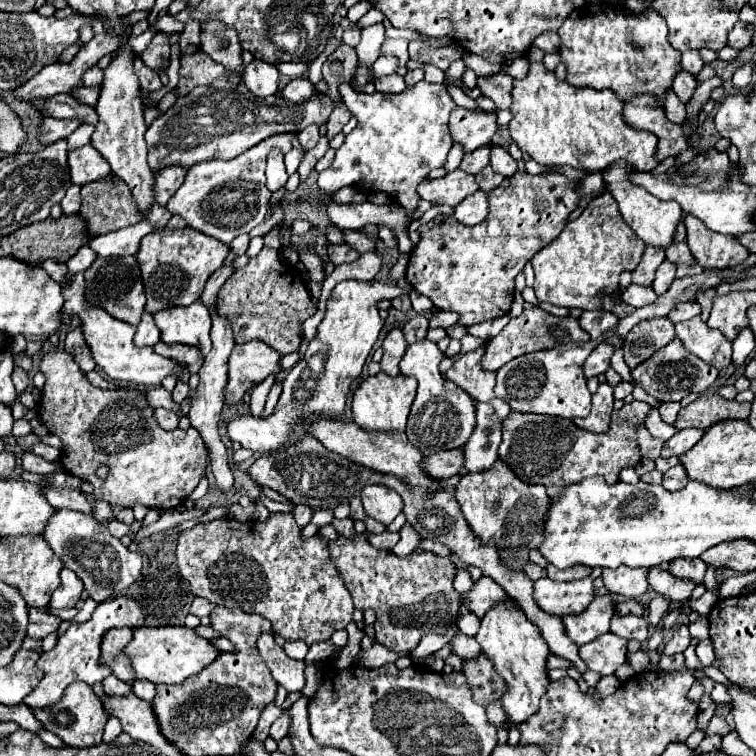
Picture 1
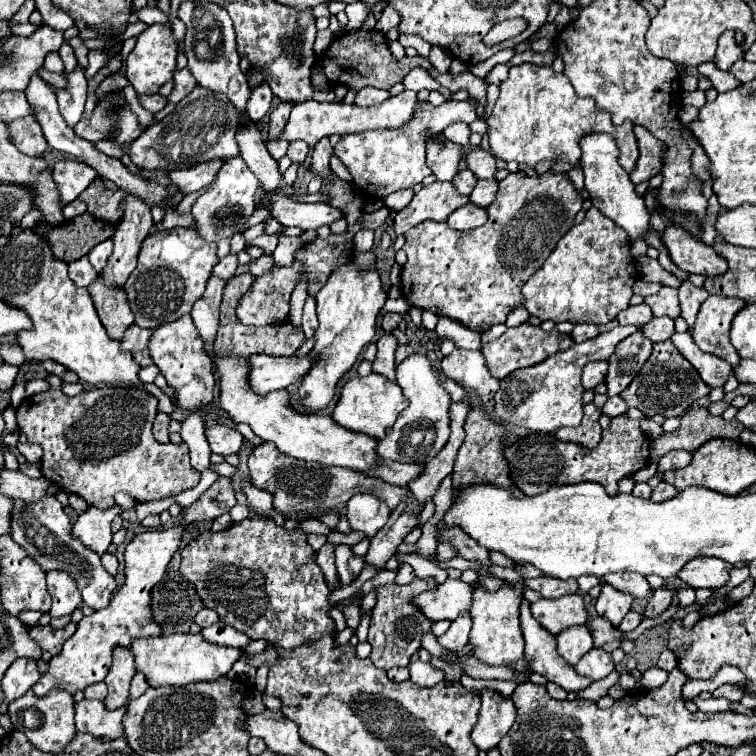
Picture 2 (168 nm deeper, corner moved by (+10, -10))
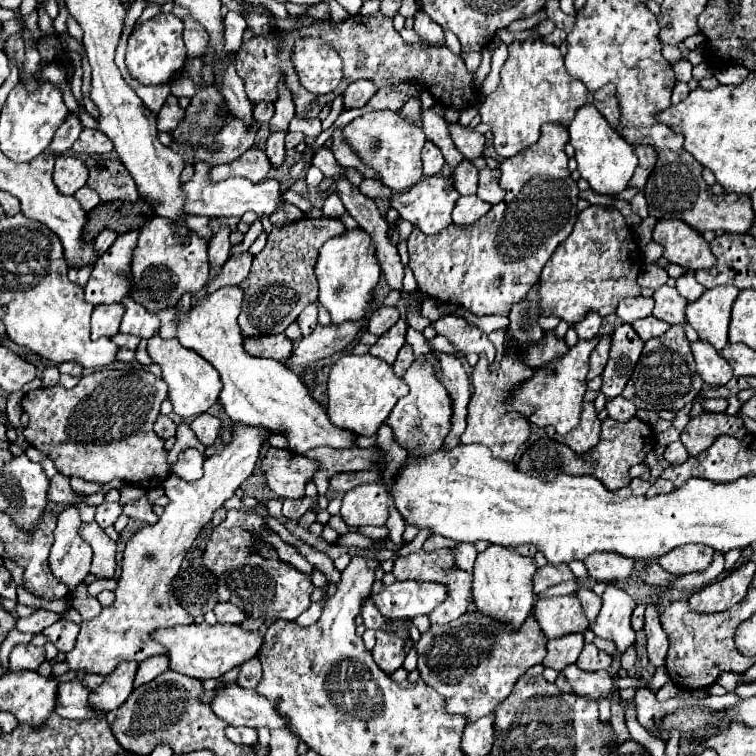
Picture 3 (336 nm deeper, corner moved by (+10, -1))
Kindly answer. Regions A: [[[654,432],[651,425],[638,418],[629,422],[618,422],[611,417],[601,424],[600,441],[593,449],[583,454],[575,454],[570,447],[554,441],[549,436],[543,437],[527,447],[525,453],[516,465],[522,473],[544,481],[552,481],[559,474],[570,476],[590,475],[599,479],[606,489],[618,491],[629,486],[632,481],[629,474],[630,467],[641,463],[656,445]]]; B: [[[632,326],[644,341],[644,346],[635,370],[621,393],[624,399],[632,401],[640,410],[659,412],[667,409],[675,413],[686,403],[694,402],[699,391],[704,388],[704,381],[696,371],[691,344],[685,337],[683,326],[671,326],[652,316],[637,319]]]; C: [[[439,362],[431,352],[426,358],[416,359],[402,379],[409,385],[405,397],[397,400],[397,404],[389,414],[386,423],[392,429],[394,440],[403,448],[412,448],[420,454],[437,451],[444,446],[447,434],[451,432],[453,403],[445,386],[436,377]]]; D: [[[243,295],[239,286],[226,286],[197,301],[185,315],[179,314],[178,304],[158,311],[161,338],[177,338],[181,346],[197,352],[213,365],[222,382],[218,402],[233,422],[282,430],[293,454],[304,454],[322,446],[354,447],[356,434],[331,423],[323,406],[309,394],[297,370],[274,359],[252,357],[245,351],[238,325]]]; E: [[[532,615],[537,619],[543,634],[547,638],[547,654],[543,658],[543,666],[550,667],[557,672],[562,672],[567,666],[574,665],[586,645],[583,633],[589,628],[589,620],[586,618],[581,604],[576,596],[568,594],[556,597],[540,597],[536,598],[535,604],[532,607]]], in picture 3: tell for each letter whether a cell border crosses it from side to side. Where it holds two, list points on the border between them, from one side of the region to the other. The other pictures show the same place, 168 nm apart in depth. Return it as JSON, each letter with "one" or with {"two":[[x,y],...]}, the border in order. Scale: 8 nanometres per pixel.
{"A":"one","B":{"two":[[671,326],[662,334],[649,338],[644,342]]},"C":"one","D":"one","E":{"two":[[582,634],[580,632],[572,632],[548,640]]}}

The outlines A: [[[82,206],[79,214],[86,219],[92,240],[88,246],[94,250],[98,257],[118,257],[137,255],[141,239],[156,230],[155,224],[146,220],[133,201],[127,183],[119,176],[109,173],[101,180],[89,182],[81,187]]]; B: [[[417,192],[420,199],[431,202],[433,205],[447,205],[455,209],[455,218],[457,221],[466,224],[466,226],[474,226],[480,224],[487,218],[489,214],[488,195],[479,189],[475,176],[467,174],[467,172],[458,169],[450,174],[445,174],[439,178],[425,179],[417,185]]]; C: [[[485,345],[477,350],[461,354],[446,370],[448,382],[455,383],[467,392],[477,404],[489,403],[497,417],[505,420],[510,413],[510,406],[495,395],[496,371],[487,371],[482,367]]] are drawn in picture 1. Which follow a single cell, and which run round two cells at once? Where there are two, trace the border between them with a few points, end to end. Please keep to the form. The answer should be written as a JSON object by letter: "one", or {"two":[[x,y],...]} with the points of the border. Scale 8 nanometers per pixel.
{"A":{"two":[[143,217],[131,225],[93,236]]},"B":{"two":[[480,189],[467,195],[454,208]]},"C":"one"}

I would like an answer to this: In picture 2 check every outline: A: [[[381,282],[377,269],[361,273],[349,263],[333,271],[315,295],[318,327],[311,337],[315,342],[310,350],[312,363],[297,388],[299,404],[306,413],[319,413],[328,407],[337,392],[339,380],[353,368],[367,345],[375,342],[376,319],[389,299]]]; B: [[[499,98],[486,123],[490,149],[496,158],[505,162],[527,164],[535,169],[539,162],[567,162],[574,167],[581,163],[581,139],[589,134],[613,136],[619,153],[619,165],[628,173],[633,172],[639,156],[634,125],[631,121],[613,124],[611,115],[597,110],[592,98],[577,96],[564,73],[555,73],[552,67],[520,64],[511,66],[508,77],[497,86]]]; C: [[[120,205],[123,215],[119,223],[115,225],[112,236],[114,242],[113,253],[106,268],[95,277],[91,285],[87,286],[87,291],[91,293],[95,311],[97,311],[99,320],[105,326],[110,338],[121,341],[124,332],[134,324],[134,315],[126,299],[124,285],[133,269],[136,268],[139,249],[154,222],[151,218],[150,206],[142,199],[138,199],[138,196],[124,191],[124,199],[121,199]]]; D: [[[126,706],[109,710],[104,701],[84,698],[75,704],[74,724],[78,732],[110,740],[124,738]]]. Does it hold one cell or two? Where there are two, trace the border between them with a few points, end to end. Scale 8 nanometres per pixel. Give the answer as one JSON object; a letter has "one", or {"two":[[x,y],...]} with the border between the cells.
{"A":"one","B":"one","C":{"two":[[99,274],[109,286],[123,287]]},"D":"one"}

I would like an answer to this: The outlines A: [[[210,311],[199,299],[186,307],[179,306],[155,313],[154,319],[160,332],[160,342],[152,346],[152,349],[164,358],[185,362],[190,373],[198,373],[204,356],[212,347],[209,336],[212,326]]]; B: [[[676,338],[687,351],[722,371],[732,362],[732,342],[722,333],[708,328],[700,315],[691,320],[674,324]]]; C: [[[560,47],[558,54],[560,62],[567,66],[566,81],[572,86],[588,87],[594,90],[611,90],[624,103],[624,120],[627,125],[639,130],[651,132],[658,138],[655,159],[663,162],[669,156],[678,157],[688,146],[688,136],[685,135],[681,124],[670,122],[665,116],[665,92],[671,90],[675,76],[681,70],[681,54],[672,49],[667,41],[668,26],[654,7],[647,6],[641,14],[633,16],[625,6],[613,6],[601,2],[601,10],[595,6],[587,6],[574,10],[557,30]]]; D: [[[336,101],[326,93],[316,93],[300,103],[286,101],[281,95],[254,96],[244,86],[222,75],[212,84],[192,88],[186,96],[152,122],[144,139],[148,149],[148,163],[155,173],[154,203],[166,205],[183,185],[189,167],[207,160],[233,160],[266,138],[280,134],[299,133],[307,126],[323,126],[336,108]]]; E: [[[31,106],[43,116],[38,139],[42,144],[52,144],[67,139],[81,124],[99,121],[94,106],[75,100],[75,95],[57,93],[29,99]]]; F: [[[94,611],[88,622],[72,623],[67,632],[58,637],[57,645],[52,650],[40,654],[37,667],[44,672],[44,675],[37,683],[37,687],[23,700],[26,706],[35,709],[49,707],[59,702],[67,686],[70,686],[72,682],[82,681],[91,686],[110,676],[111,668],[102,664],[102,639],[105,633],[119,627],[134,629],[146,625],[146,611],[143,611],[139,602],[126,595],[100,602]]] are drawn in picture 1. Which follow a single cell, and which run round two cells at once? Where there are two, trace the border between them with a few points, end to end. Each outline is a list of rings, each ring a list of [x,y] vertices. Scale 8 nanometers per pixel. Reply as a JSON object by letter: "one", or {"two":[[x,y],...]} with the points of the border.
{"A":{"two":[[160,342],[191,345],[203,357]]},"B":"one","C":{"two":[[623,102],[631,97],[649,93],[655,100],[654,102],[662,107]]},"D":{"two":[[188,167],[171,164],[161,168],[157,173]]},"E":{"two":[[43,117],[77,117],[83,123]]},"F":"one"}

